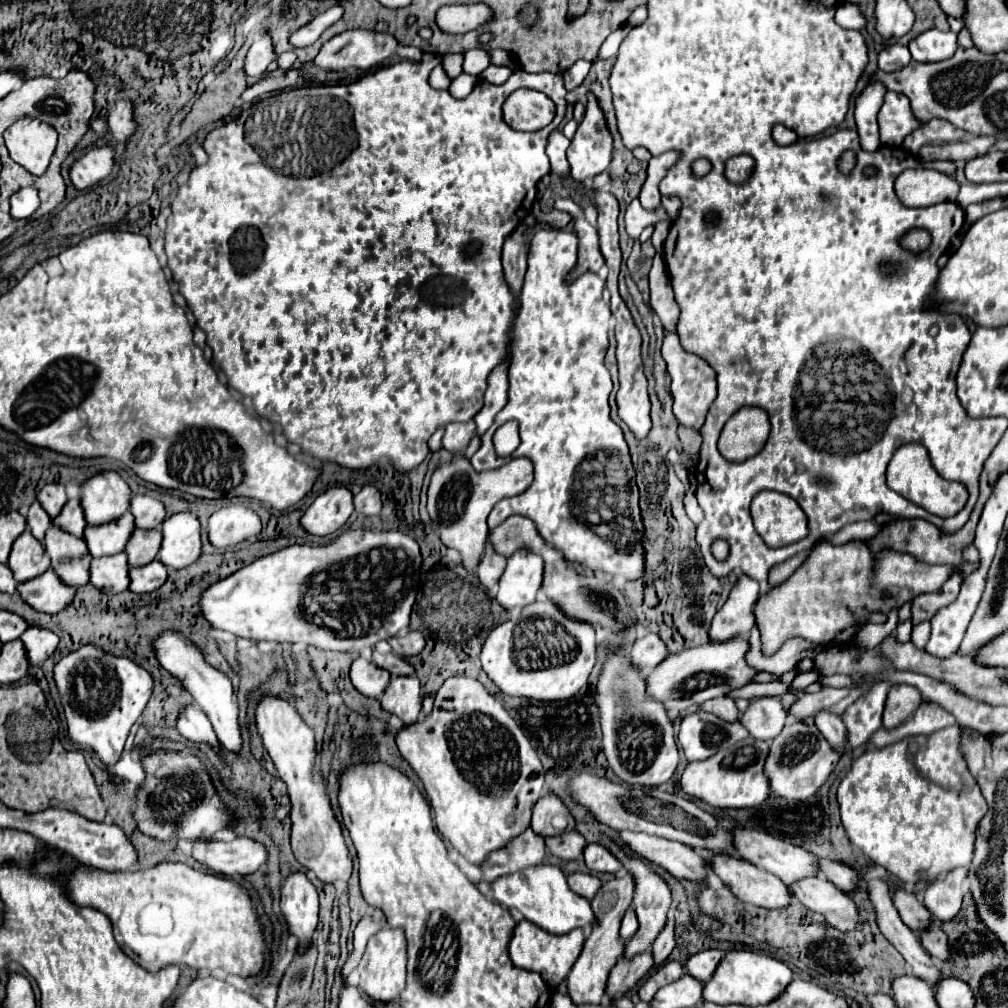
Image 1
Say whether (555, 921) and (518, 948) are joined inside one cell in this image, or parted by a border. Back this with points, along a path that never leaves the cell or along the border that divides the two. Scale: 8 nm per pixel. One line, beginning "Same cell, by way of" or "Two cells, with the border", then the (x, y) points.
Two cells, with the border (524, 918), (550, 934), (562, 935), (570, 933), (575, 929), (582, 929), (584, 934), (587, 935)

